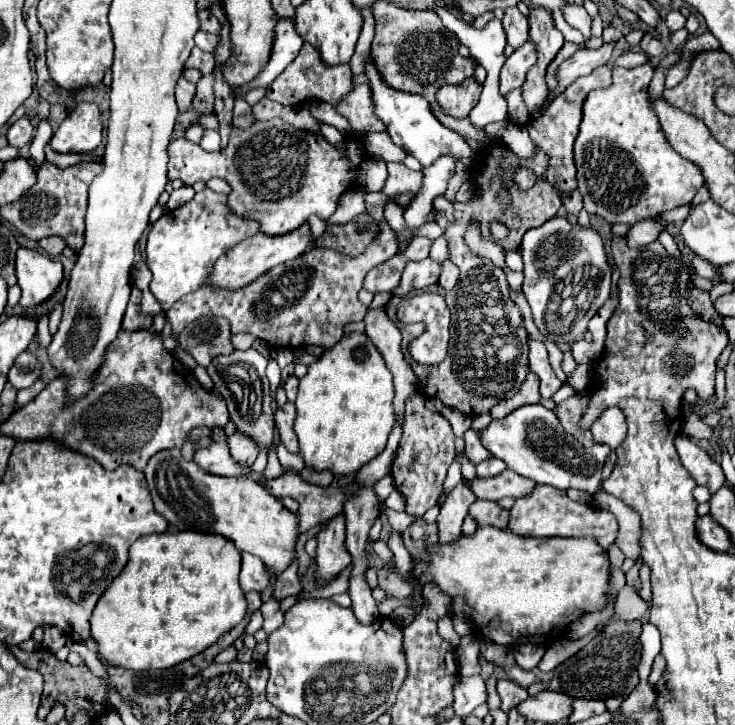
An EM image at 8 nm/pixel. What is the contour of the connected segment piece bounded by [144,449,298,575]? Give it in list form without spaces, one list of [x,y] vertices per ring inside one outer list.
[[[166,449],[154,455],[144,467],[144,475],[156,511],[168,519],[174,531],[190,529],[218,533],[234,541],[238,551],[258,555],[274,571],[274,575],[282,573],[294,559],[298,517],[282,507],[282,503],[260,483],[252,479],[210,475],[194,461],[186,461],[180,449]]]

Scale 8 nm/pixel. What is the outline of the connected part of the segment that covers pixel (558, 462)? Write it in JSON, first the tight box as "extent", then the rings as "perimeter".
{"extent":[482,405,610,497],"perimeter":[[[524,405],[512,411],[508,417],[490,423],[482,431],[482,445],[498,459],[502,459],[508,469],[526,475],[542,485],[552,485],[558,489],[578,489],[594,497],[602,491],[602,465],[610,453],[606,445],[584,447],[572,435],[564,433],[554,411],[542,405]]]}

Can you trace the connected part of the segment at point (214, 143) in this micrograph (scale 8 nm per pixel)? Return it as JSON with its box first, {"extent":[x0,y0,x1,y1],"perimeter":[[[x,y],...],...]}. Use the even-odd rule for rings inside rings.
{"extent":[200,129,221,151],"perimeter":[[[206,129],[200,143],[202,143],[202,147],[204,147],[204,150],[206,151],[219,151],[221,149],[221,137],[219,131],[216,129]]]}

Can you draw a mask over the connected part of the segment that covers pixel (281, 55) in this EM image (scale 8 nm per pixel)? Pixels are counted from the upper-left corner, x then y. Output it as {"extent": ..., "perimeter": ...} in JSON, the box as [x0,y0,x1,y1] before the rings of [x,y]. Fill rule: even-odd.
{"extent":[238,21,302,97],"perimeter":[[[280,21],[276,27],[274,47],[270,51],[266,69],[262,69],[262,75],[258,75],[258,79],[254,79],[254,83],[246,83],[246,87],[242,87],[242,91],[238,91],[238,97],[244,97],[254,87],[268,87],[284,71],[284,67],[298,55],[300,47],[302,47],[302,39],[296,33],[294,23]]]}

